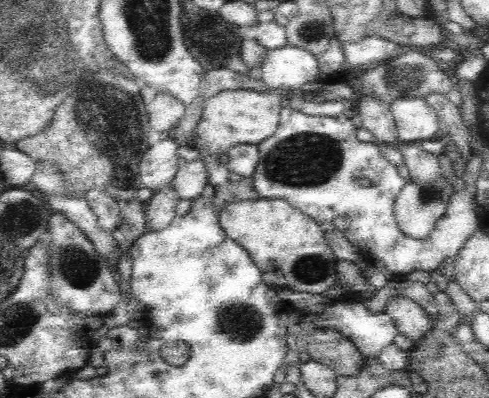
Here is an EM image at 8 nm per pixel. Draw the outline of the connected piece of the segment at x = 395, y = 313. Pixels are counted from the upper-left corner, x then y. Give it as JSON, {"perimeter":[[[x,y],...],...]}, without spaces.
{"perimeter":[[[398,292],[389,297],[385,312],[392,318],[399,333],[414,341],[431,331],[433,320],[429,313]]]}

